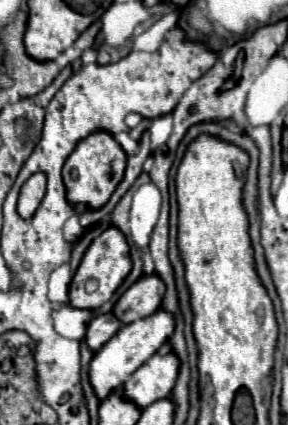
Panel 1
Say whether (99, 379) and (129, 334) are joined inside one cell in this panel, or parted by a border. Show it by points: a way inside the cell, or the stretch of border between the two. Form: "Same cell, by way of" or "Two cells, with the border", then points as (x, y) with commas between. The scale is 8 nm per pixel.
Same cell, by way of (115, 356)

